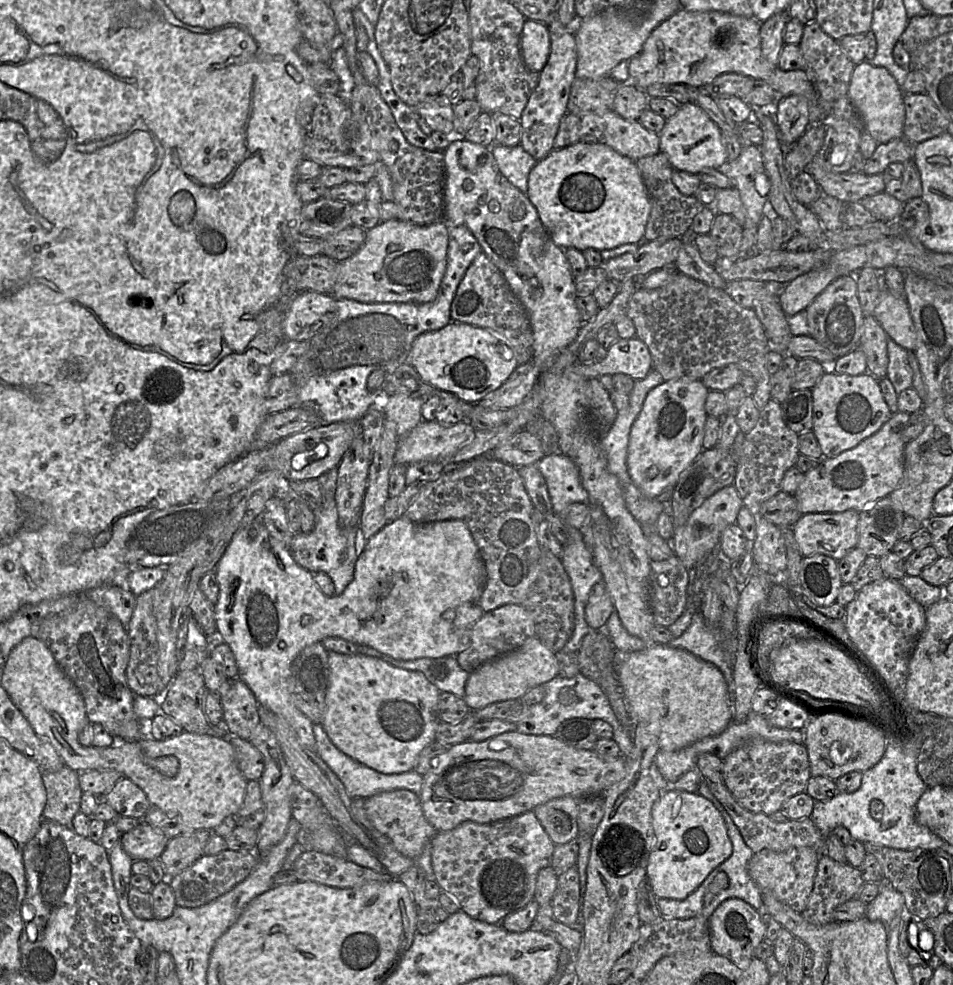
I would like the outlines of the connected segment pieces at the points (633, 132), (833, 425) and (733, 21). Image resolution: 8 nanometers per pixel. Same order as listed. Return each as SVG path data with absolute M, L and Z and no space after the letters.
M596 109L579 114L567 112L562 117L554 139L554 149L562 149L579 142L605 144L635 162L660 151L658 134L646 129L638 120L624 119L610 109Z
M826 371L811 389L811 392L813 400L812 432L825 459L834 458L843 451L855 447L860 441L877 432L892 415L882 395L878 380L868 372L852 376Z
M680 9L658 25L641 51L628 60L629 82L641 90L653 84L681 84L704 88L717 76L726 73L739 73L767 81L775 66L771 66L762 56L760 24L754 17L735 16L719 11L693 12Z

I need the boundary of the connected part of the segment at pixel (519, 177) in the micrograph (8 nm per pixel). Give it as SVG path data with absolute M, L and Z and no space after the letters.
M494 143L490 149L501 174L516 188L526 193L528 175L537 161L520 144L509 147Z

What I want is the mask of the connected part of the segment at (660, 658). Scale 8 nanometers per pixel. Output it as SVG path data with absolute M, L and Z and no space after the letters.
M649 644L645 649L622 653L614 649L614 671L623 688L625 703L638 723L658 737L659 748L678 751L705 737L721 734L733 720L733 703L721 671L691 652L667 645Z

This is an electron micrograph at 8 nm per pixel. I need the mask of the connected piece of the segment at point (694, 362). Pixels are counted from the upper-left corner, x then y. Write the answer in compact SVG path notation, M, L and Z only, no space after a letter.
M677 271L671 280L661 287L638 287L629 301L627 316L633 321L636 337L642 340L650 351L653 369L658 371L665 381L701 380L712 369L735 364L756 381L756 390L751 397L759 411L771 399L771 375L766 369L766 355L771 350L771 344L763 325L753 309L740 306L724 290Z

